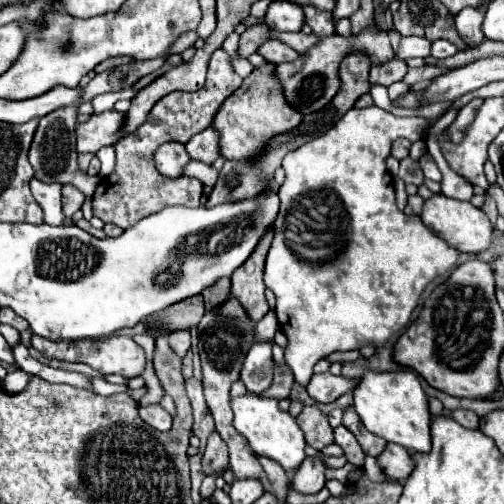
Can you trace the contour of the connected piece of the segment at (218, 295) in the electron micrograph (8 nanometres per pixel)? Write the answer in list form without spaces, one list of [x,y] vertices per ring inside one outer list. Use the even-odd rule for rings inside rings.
[[[230,278],[218,280],[214,286],[206,288],[202,292],[202,296],[204,296],[204,302],[206,302],[206,310],[220,306],[220,302],[226,302],[226,298],[230,298]]]

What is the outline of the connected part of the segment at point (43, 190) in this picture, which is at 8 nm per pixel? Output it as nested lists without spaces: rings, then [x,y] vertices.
[[[32,180],[30,182],[32,194],[36,198],[36,202],[42,206],[44,210],[44,222],[50,226],[72,226],[74,220],[64,218],[62,214],[62,204],[60,204],[60,188],[58,184],[44,184],[40,180]]]

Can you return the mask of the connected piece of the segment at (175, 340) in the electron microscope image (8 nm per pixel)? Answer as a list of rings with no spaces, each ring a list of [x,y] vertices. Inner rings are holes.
[[[188,330],[172,332],[172,334],[168,336],[168,342],[170,342],[170,348],[178,354],[178,358],[184,358],[186,352],[190,350],[190,332],[188,332]]]

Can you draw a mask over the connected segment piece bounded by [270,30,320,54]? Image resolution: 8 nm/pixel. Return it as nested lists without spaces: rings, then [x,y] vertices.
[[[272,30],[272,32],[270,32],[270,38],[272,38],[272,40],[280,40],[280,42],[284,42],[284,44],[288,44],[288,46],[290,46],[290,48],[294,48],[298,54],[302,54],[306,48],[314,46],[314,44],[320,40],[320,38],[318,38],[318,36],[314,36],[314,34],[306,36],[306,34],[302,34],[302,32],[288,34],[288,32],[276,32],[276,30]]]

